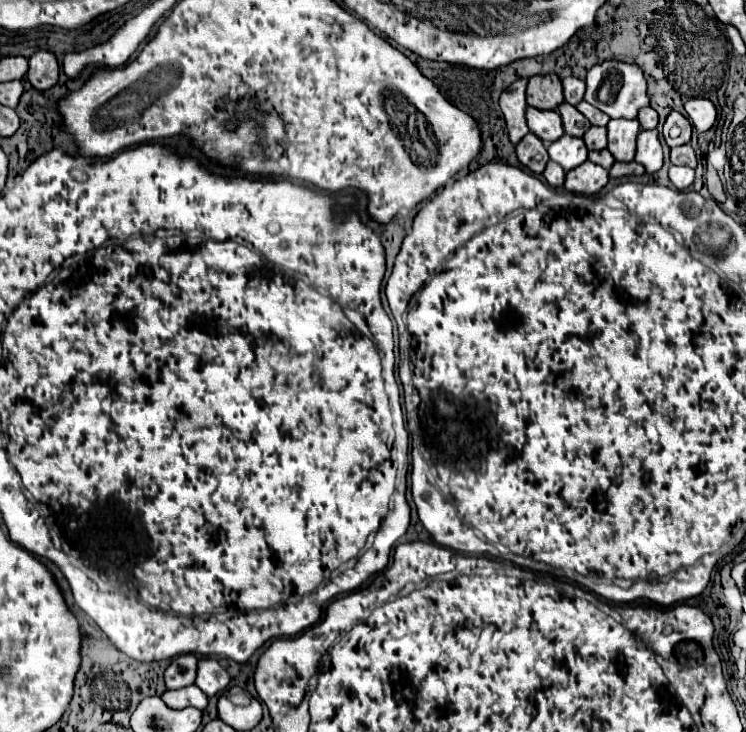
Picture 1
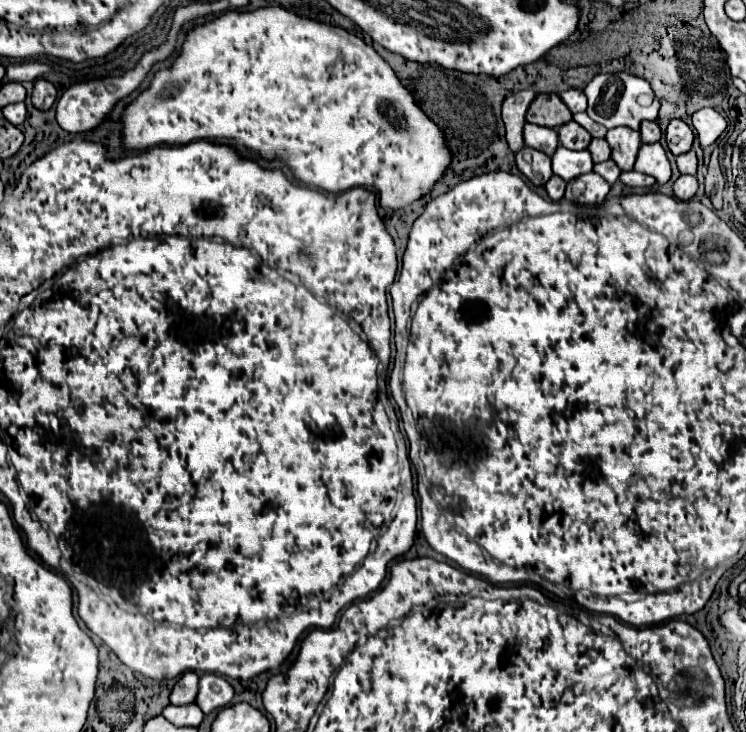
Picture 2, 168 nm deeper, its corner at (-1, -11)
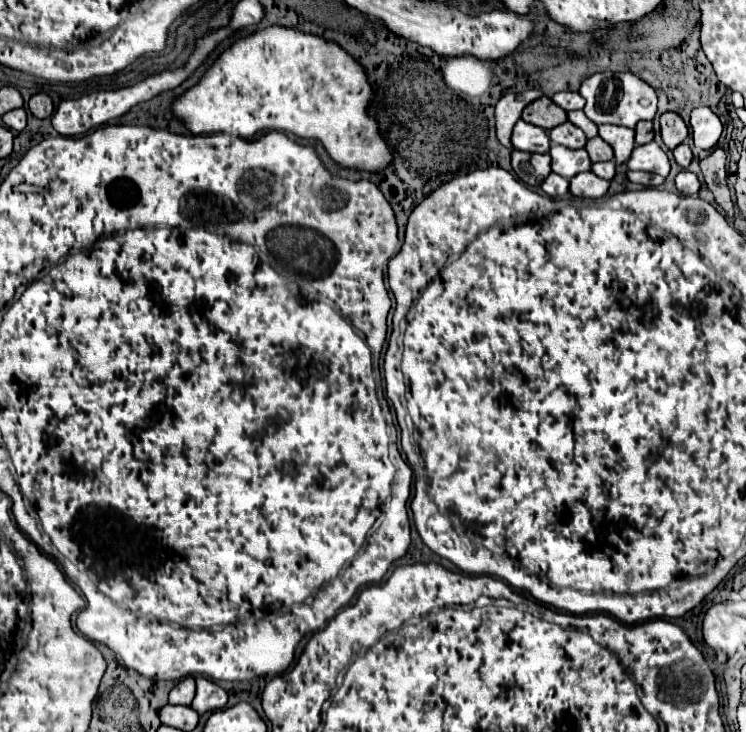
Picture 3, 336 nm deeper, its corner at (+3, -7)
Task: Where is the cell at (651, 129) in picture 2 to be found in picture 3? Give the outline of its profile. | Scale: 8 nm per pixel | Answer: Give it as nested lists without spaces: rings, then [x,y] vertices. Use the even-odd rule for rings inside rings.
[[[640,122],[636,126],[636,144],[648,144],[654,140],[654,130],[652,122]]]

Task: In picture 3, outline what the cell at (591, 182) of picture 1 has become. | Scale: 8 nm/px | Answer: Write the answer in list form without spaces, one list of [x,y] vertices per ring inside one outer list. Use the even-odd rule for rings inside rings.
[[[594,172],[578,174],[570,180],[570,194],[578,198],[602,198],[606,190],[610,188],[610,182],[600,180]]]

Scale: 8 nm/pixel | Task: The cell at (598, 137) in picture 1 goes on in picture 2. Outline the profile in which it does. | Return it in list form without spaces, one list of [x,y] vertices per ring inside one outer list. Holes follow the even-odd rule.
[[[592,138],[590,146],[588,146],[588,152],[592,154],[594,162],[606,162],[610,158],[610,146],[604,138]]]

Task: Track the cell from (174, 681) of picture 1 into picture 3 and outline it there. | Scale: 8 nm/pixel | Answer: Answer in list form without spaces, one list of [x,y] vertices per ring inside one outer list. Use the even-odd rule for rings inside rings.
[[[186,676],[184,680],[180,680],[172,692],[170,692],[170,704],[184,704],[190,706],[194,698],[194,678]]]

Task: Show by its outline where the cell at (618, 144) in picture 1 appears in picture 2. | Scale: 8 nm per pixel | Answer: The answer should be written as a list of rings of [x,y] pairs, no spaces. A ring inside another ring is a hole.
[[[616,128],[608,130],[606,140],[612,148],[612,160],[618,164],[620,170],[632,170],[634,160],[640,148],[640,132],[632,128]]]

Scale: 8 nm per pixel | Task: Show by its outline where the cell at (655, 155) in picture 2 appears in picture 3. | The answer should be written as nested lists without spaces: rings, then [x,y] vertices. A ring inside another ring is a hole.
[[[648,142],[644,146],[634,148],[634,152],[628,160],[628,168],[660,174],[662,178],[666,178],[670,172],[670,160],[668,160],[666,152],[656,142]]]

